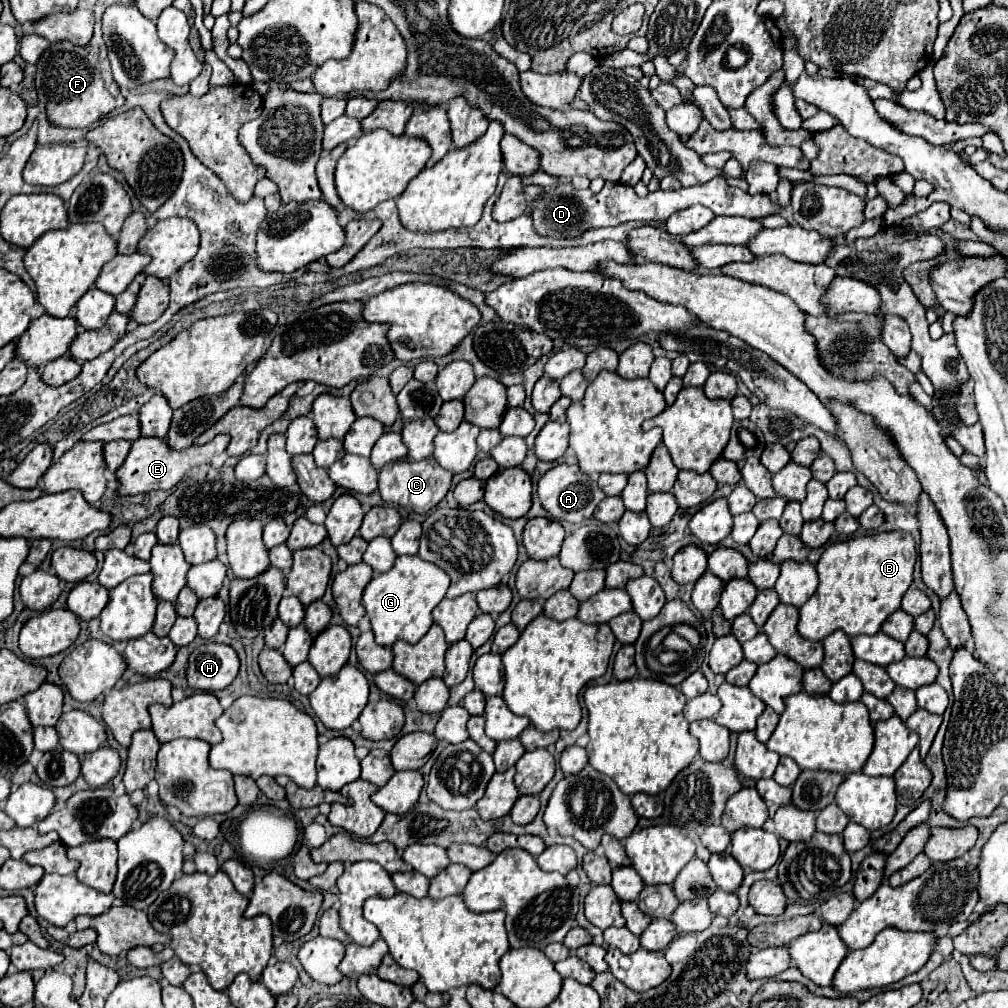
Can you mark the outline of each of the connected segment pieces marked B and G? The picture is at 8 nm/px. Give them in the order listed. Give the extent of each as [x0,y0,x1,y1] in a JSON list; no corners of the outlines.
[[799,530,915,638],[363,556,449,646]]

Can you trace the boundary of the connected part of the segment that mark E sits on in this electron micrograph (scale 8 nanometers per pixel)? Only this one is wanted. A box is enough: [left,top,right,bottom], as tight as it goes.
[115,436,229,496]

